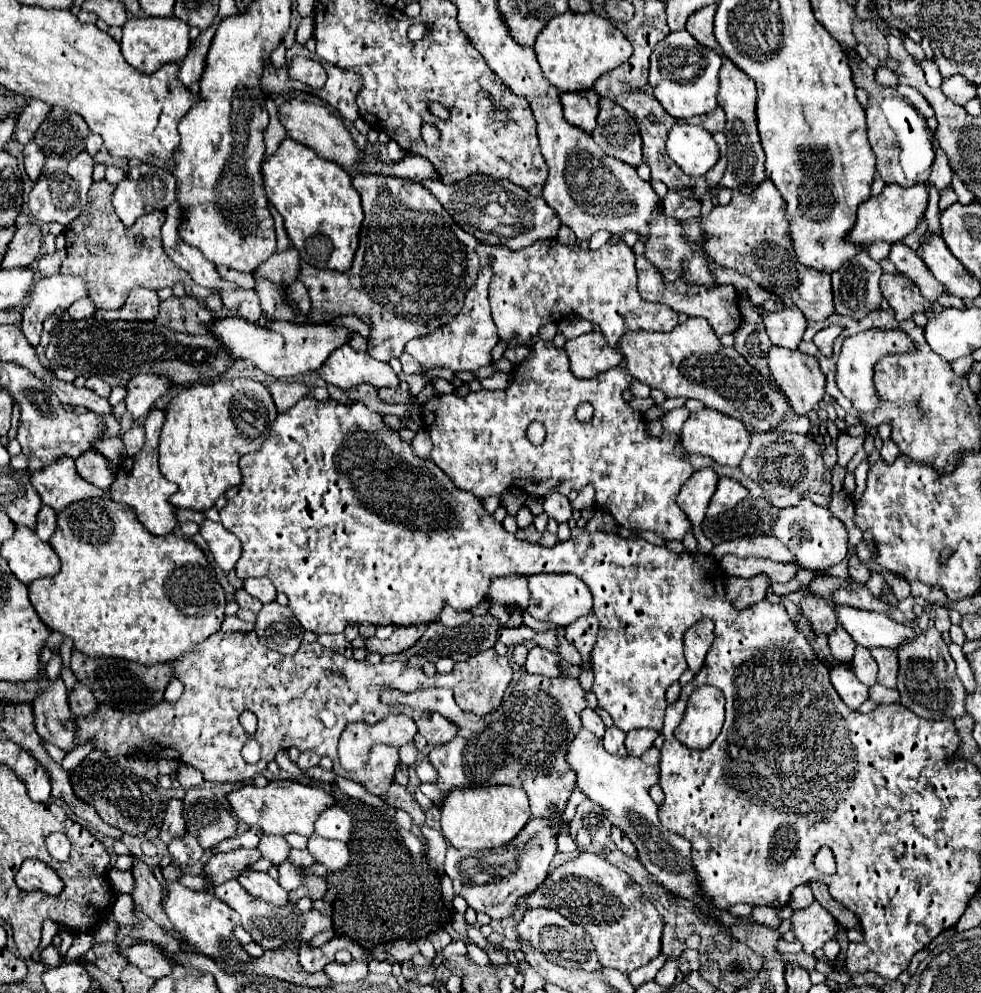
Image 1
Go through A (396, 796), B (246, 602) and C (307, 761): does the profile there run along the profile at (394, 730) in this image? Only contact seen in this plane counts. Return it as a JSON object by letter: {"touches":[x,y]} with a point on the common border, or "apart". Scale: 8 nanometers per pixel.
{"A":"apart","B":"apart","C":"apart"}

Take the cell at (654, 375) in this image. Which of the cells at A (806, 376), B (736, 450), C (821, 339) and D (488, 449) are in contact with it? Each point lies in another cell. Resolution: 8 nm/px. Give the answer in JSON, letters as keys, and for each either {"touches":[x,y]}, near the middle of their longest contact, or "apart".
{"A":{"touches":[782,391]},"B":{"touches":[730,416]},"C":"apart","D":{"touches":[627,370]}}

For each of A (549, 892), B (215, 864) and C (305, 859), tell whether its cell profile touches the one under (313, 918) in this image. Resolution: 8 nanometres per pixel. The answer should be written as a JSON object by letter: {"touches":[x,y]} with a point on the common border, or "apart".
{"A":"apart","B":{"touches":[223,882]},"C":"apart"}

